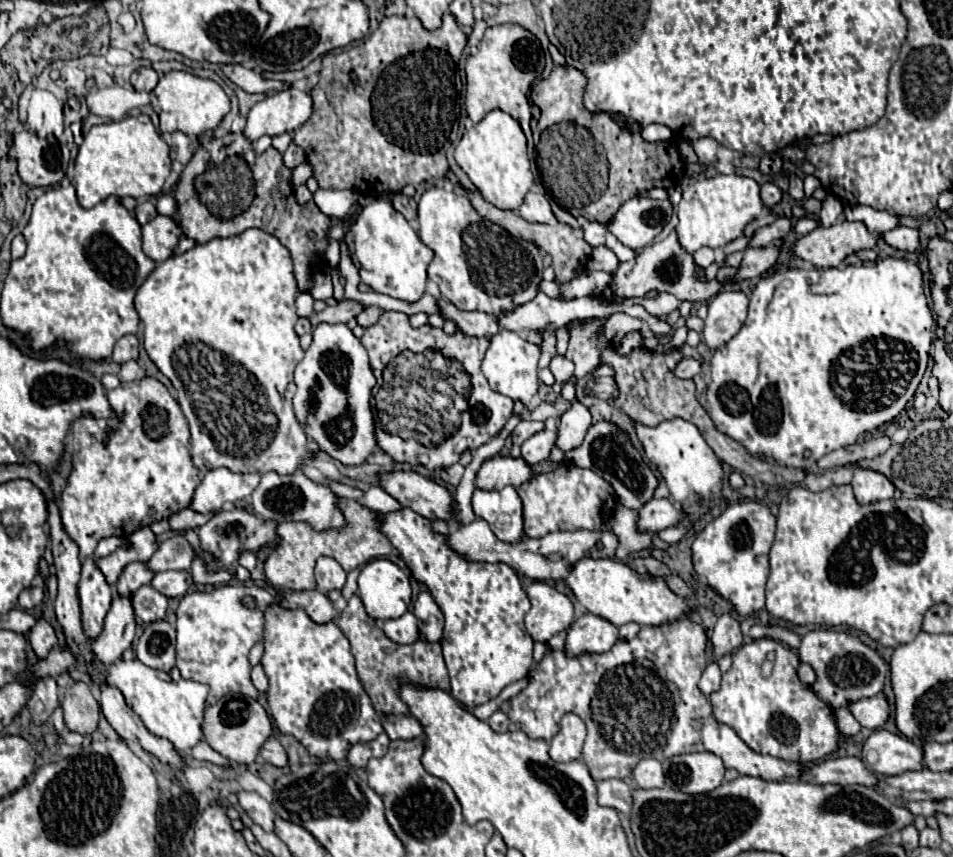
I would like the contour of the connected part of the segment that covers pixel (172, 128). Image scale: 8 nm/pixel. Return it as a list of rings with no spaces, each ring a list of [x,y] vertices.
[[[170,72],[160,82],[156,88],[150,92],[152,108],[160,118],[160,132],[184,132],[188,136],[198,136],[208,130],[214,130],[220,120],[230,112],[230,100],[224,94],[224,90],[204,78],[196,78],[188,72]]]

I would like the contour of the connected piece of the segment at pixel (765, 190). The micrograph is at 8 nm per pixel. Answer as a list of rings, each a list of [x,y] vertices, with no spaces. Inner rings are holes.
[[[766,182],[766,184],[762,186],[762,202],[764,202],[764,206],[772,208],[772,206],[776,206],[780,200],[782,200],[782,190],[780,190],[776,184]]]

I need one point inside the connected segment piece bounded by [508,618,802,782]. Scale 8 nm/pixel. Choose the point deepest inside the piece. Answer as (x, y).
(639, 700)

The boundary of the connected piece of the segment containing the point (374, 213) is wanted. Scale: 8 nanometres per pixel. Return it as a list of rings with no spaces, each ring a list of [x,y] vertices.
[[[376,200],[364,206],[354,224],[344,230],[348,254],[358,268],[360,280],[374,292],[388,294],[398,300],[416,302],[424,296],[426,268],[432,260],[432,250],[422,244],[418,234],[410,228],[408,220],[392,208],[390,202]]]

